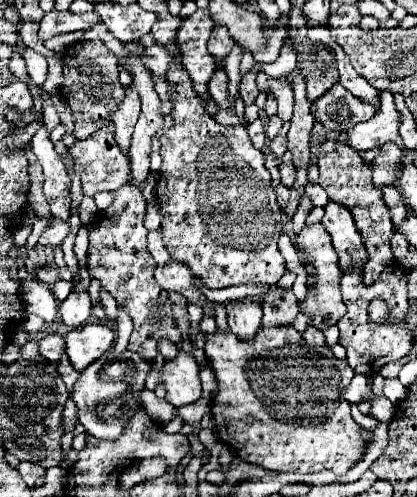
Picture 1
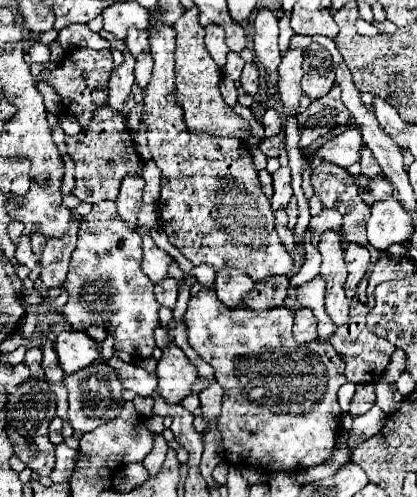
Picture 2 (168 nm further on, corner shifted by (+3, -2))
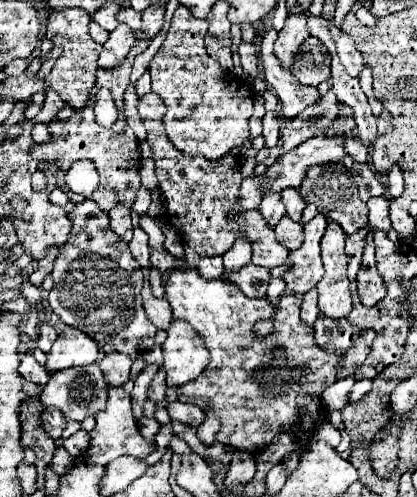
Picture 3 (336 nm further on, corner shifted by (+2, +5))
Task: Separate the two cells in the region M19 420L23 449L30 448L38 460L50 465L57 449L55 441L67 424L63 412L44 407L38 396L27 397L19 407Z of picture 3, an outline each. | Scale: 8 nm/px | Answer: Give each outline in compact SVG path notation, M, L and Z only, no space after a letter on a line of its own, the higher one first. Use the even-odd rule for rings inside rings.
M38 396L27 397L19 407L21 443L23 449L30 448L38 460L50 465L57 449L55 441L42 428L44 404Z
M46 408L42 414L42 428L46 430L48 436L54 441L61 438L62 431L66 428L67 419L63 416L63 412L54 409Z

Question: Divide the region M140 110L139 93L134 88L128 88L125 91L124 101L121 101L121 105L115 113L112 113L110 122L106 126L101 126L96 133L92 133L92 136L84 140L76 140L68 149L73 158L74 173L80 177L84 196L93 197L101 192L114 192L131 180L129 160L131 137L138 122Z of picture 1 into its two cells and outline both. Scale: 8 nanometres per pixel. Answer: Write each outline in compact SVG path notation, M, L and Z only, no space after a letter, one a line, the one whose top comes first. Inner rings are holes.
M134 88L125 91L124 101L118 106L115 113L112 113L110 122L113 124L114 136L124 156L129 156L131 137L138 122L141 110L139 93Z
M111 122L101 126L96 133L84 140L76 140L68 149L73 158L74 173L80 177L83 195L93 197L101 192L114 192L124 183L131 180L129 156L124 156L114 136L114 128Z

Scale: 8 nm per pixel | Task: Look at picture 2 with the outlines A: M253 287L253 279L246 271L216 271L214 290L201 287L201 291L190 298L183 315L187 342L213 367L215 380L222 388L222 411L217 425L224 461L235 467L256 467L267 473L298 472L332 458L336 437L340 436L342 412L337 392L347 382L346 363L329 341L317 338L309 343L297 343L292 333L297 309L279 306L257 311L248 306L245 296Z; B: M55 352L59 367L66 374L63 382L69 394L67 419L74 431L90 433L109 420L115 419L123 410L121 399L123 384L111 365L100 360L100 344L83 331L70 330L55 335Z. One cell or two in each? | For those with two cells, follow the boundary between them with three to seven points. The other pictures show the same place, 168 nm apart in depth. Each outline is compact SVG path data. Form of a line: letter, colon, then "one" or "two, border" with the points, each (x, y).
A: two, border (214, 290), (216, 296), (227, 306), (236, 307), (245, 304)
B: two, border (98, 361), (82, 369), (66, 374)

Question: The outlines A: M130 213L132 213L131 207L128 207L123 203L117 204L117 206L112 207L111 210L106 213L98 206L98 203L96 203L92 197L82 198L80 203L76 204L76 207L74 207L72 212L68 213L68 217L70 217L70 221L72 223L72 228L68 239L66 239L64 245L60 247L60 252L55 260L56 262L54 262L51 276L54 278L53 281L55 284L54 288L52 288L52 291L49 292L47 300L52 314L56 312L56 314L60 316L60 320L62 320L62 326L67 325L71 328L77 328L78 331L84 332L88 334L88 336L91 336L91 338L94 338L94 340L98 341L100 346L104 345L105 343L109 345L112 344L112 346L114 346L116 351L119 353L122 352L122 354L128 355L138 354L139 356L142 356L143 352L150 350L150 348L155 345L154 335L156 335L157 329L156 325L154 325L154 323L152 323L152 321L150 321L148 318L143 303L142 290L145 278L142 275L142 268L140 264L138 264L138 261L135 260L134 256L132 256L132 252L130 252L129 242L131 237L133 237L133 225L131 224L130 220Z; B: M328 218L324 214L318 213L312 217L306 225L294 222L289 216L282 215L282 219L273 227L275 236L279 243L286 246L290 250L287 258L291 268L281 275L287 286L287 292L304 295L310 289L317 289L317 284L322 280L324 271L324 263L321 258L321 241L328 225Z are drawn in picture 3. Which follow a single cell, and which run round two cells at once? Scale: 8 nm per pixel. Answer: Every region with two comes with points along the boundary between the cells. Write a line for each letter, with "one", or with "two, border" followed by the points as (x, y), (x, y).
A: two, border (108, 213), (110, 227), (120, 238), (128, 243)
B: two, border (303, 225), (303, 241), (291, 251)

